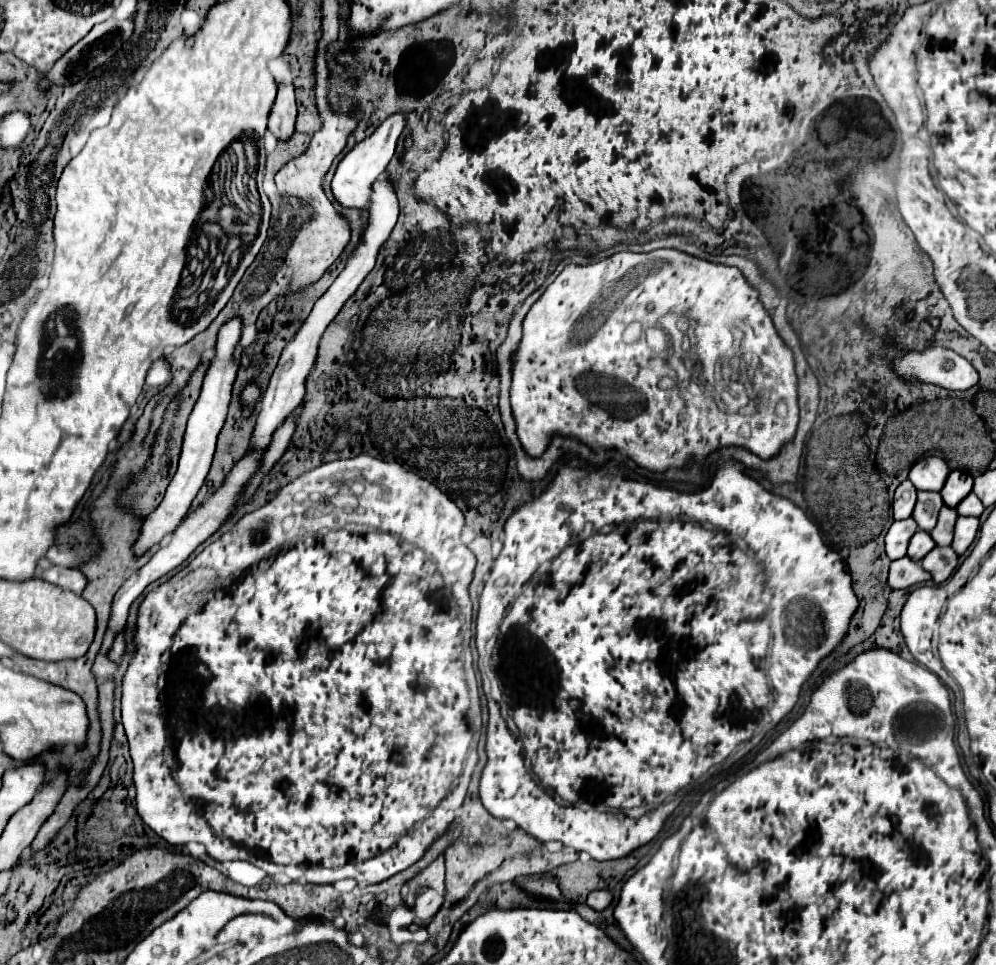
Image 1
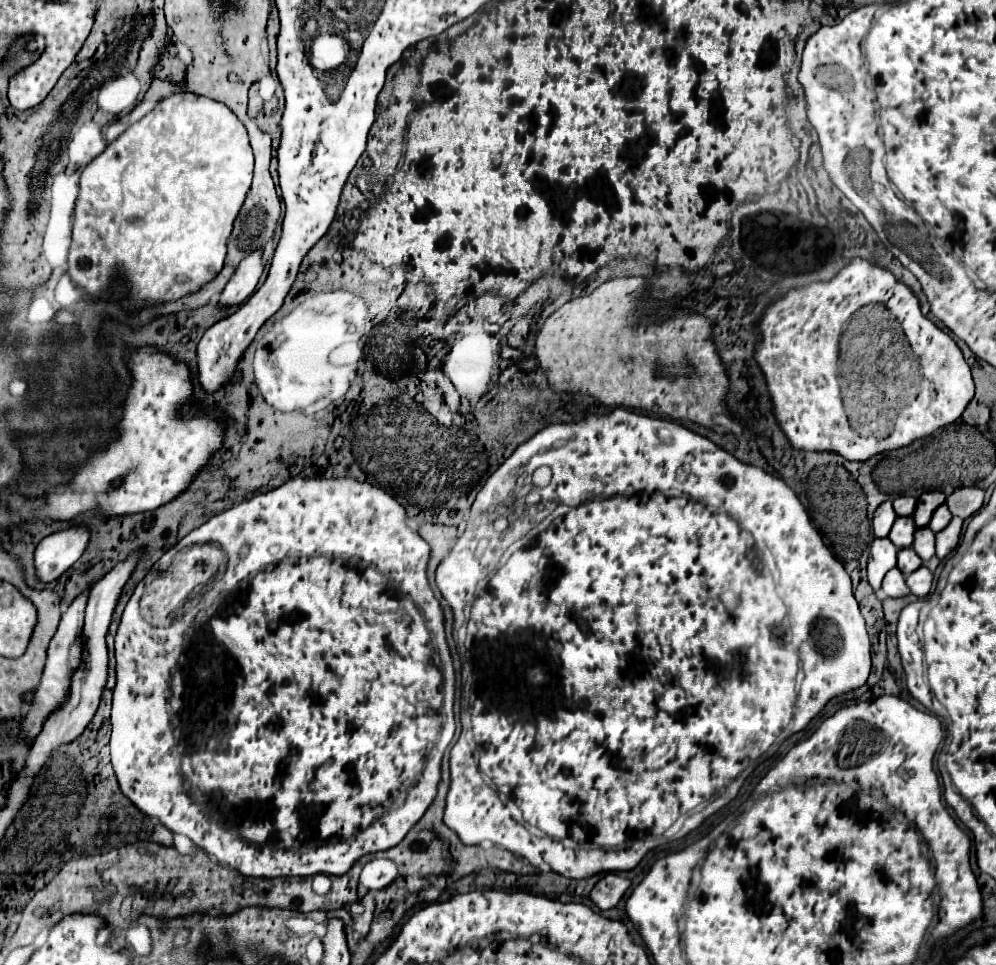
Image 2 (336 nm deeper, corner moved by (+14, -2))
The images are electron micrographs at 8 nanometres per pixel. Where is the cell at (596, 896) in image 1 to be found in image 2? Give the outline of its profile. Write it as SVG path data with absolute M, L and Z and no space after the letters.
M606 874L590 892L590 900L600 908L600 910L608 910L614 908L620 898L624 896L624 892L628 890L630 880L616 876L616 874Z

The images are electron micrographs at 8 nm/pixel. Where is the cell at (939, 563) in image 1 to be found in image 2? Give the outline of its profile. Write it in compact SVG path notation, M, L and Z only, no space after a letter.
M920 566L916 572L906 576L906 584L912 594L916 594L918 598L924 598L932 586L932 572L926 566Z

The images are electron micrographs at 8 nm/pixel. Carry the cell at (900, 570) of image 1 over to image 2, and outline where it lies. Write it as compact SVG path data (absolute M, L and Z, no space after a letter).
M892 568L884 580L882 580L882 596L892 596L892 598L900 598L910 594L906 582L904 582L904 574L898 568Z

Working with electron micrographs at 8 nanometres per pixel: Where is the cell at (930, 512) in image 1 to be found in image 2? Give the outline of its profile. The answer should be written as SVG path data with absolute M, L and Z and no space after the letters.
M898 516L888 538L898 546L898 548L910 548L912 540L914 540L914 530L916 524L912 520L912 516Z

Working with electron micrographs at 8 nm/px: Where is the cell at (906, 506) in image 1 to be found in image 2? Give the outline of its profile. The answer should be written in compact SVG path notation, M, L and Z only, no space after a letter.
M890 500L882 502L882 504L876 508L876 512L874 512L874 520L872 520L874 534L876 534L878 538L888 536L888 532L890 532L890 528L892 528L894 520L896 520L896 512L894 512L894 508L892 508L892 502L890 502Z

